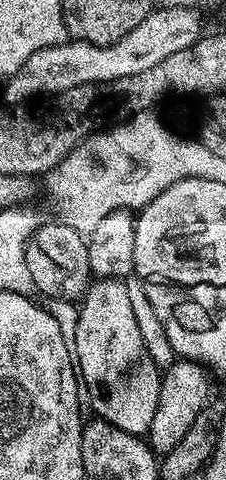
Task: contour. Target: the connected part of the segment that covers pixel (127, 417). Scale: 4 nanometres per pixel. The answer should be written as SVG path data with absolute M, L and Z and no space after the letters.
M122 278L112 280L95 279L86 289L80 301L78 321L76 322L76 350L72 354L80 373L80 384L84 396L90 399L93 415L100 420L107 420L112 426L124 430L133 436L145 437L152 426L152 418L156 418L158 399L160 398L160 369L144 346L144 338L140 338L140 322L136 322L136 314L132 311L132 301L128 299L126 281Z

